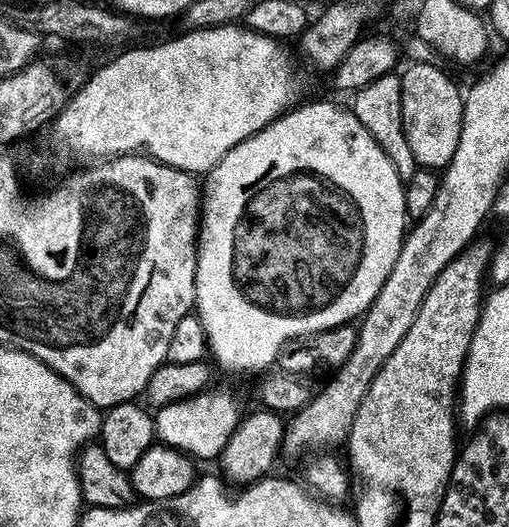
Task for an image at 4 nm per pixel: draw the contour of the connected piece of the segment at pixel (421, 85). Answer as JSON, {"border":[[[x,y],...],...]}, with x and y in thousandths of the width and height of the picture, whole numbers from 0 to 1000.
{"border":[[[843,120],[802,123],[800,135],[790,135],[788,146],[788,197],[796,231],[796,258],[804,266],[804,283],[819,304],[819,311],[833,323],[870,326],[898,290],[906,273],[906,250],[912,207],[912,173],[902,173],[902,163],[870,133],[861,133],[861,123]]]}

